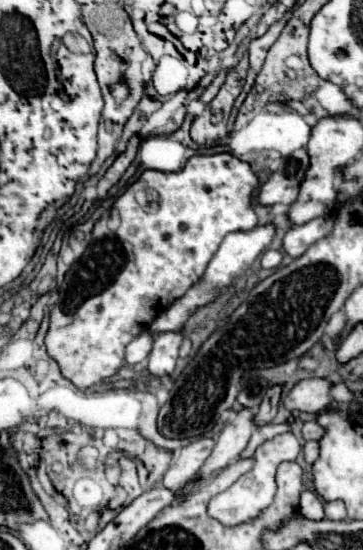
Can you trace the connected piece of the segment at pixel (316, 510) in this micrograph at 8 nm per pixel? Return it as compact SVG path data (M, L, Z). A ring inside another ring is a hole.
M303 492L301 494L301 504L299 504L299 512L309 518L309 520L321 520L323 516L323 502L313 494L313 492Z

